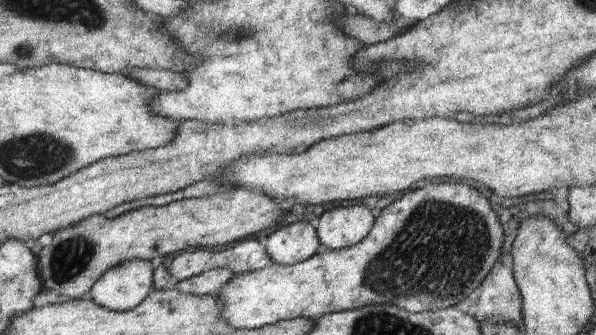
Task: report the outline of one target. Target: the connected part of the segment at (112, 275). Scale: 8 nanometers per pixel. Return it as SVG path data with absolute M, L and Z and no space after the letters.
M134 259L108 269L89 291L96 304L124 312L136 308L153 289L151 262Z

